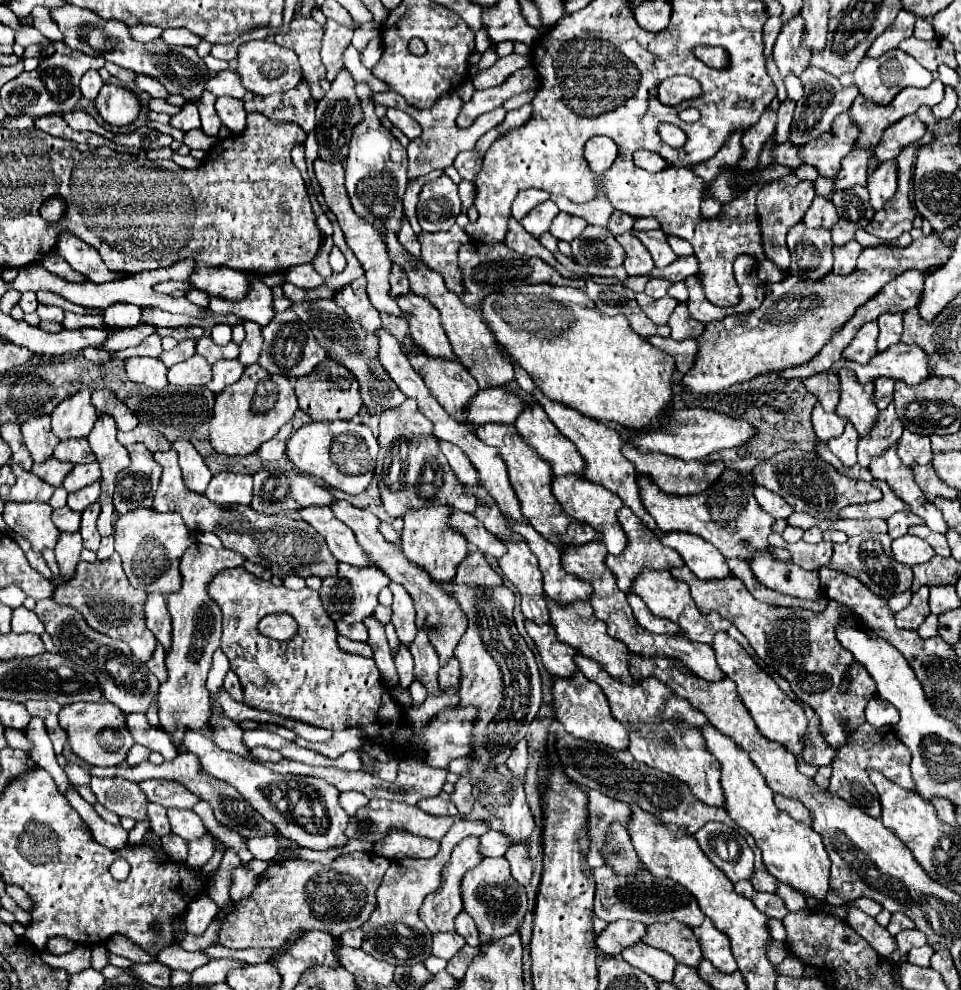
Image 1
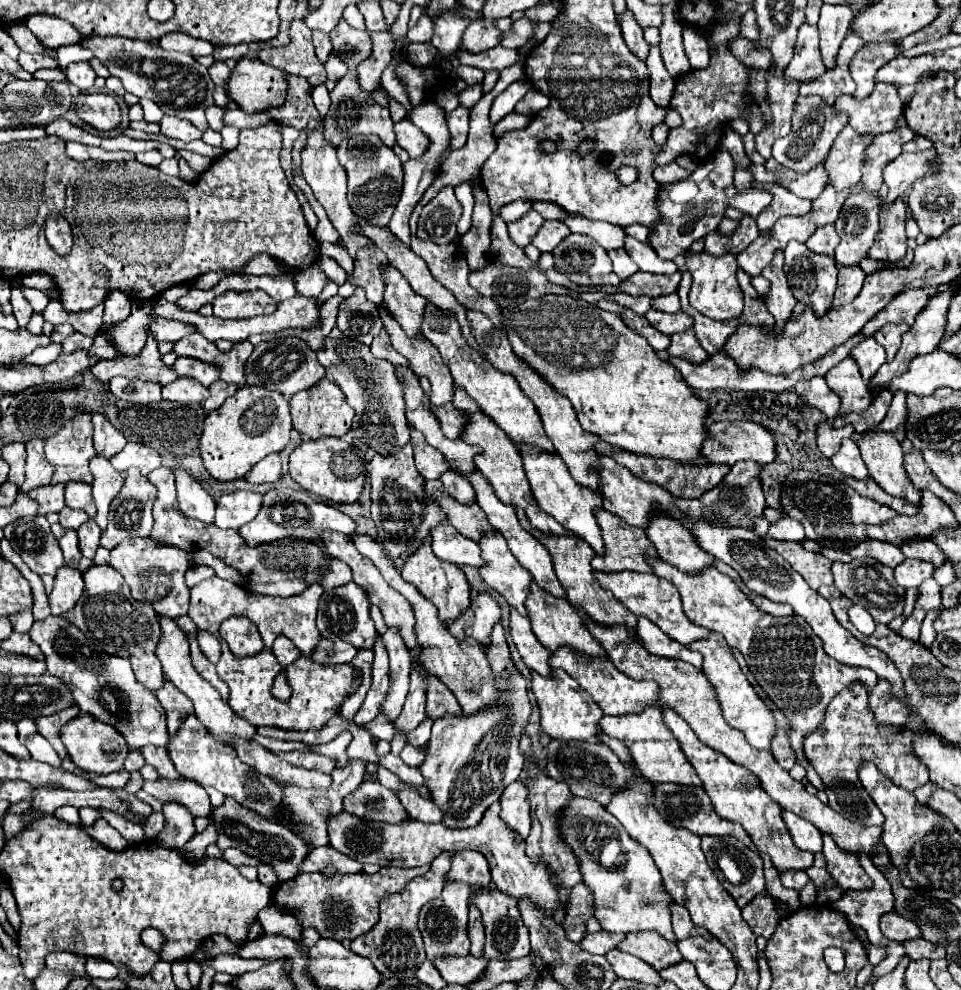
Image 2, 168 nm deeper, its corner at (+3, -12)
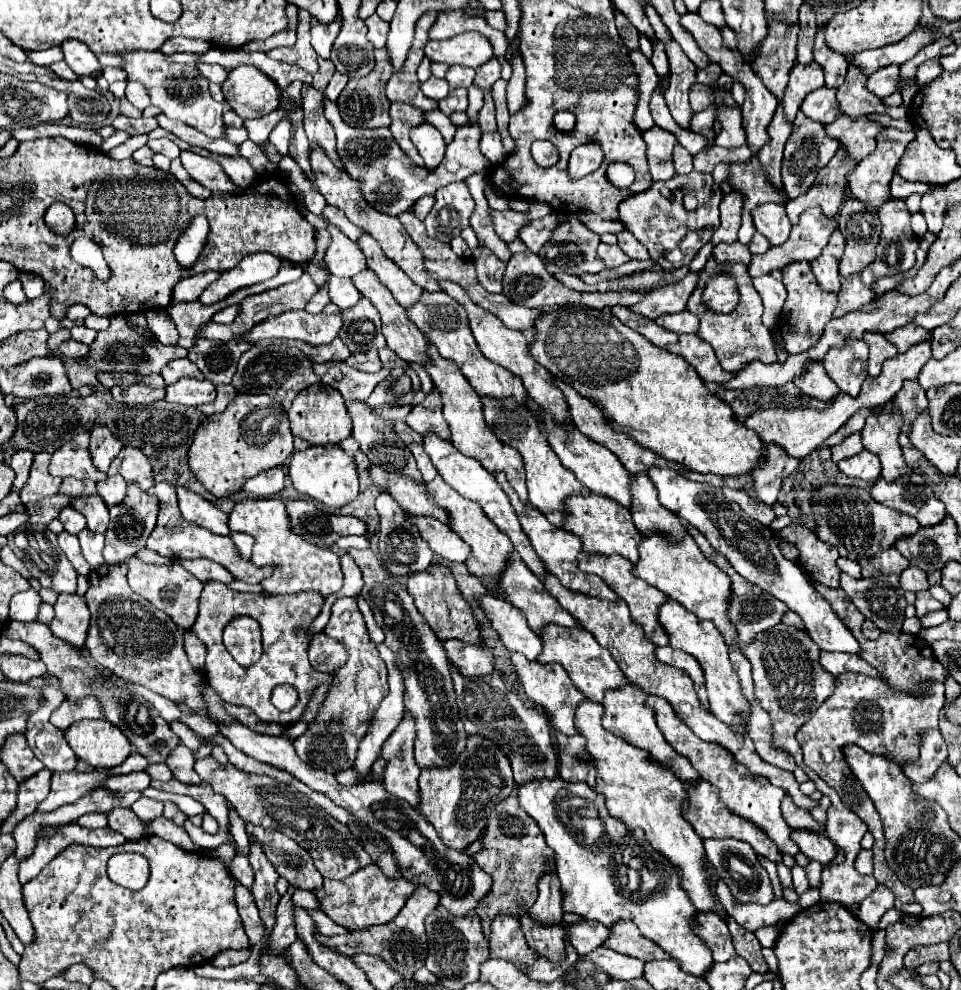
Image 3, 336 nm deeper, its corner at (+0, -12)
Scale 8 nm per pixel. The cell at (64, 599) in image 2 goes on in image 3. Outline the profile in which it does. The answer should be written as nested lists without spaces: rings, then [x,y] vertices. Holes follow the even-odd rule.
[[[59,594],[55,604],[55,618],[49,628],[59,640],[65,640],[77,650],[83,650],[89,630],[89,608],[85,598],[77,594]]]

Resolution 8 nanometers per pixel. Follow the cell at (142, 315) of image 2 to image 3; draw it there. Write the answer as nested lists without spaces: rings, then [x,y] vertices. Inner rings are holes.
[[[115,316],[115,318],[111,318],[109,330],[103,330],[97,334],[95,342],[89,346],[89,354],[85,358],[79,358],[79,362],[89,366],[95,372],[133,372],[133,374],[141,374],[141,376],[151,376],[151,374],[159,374],[167,362],[171,362],[175,358],[183,358],[183,356],[187,356],[185,348],[165,346],[159,342],[151,344],[143,336],[133,332],[125,324],[123,316]]]

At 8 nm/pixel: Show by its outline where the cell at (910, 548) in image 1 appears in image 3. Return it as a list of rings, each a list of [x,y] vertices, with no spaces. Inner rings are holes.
[[[909,566],[903,574],[901,574],[901,588],[907,592],[919,592],[919,590],[927,590],[929,582],[927,582],[927,574],[915,566]]]

